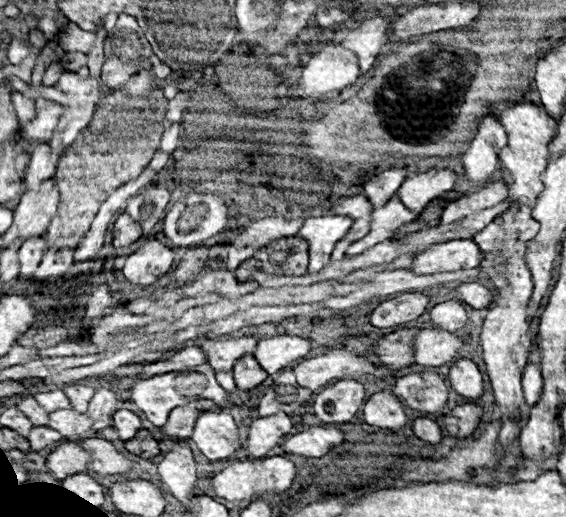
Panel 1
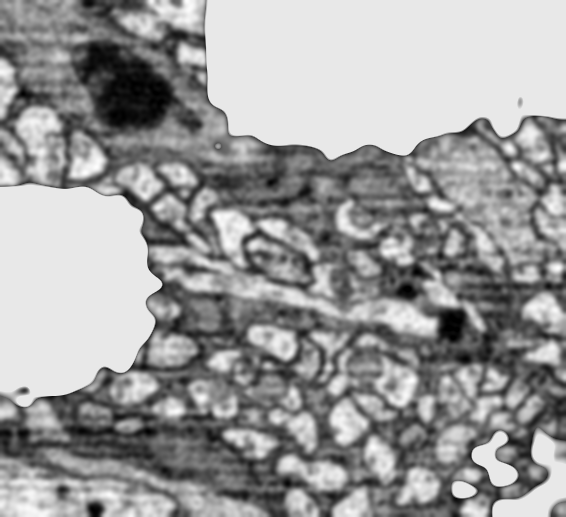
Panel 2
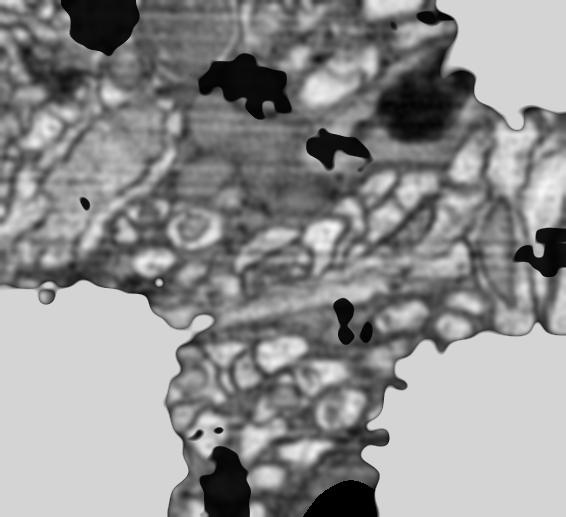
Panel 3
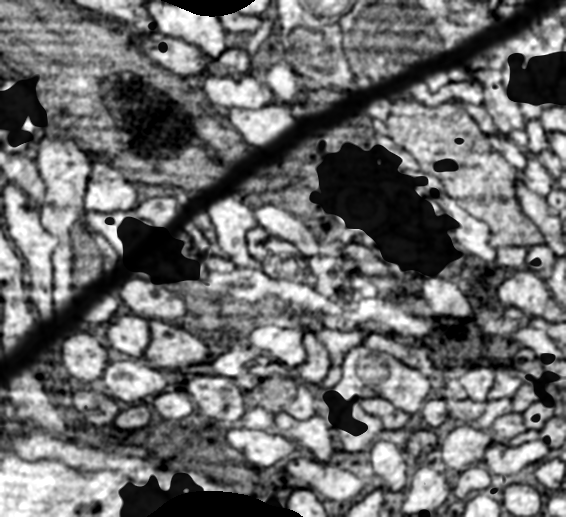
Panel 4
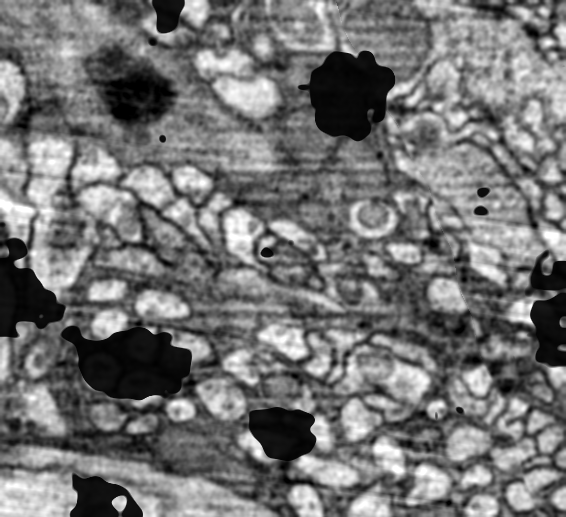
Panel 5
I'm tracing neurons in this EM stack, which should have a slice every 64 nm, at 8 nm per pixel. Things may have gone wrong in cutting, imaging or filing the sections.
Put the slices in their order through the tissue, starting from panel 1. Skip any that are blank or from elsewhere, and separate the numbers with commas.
1, 3, 2, 4, 5

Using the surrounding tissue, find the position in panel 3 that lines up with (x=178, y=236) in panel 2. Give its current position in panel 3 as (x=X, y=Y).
(x=375, y=248)

